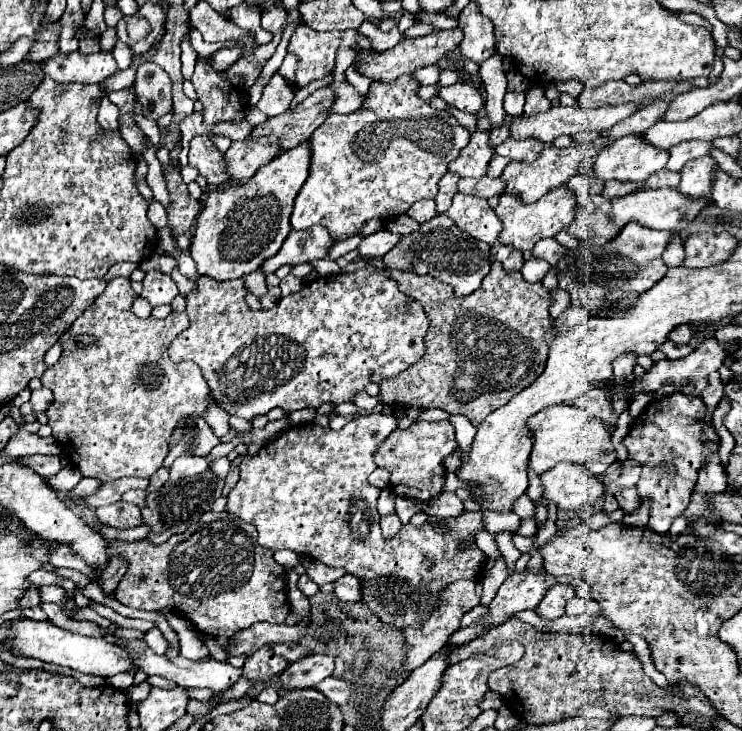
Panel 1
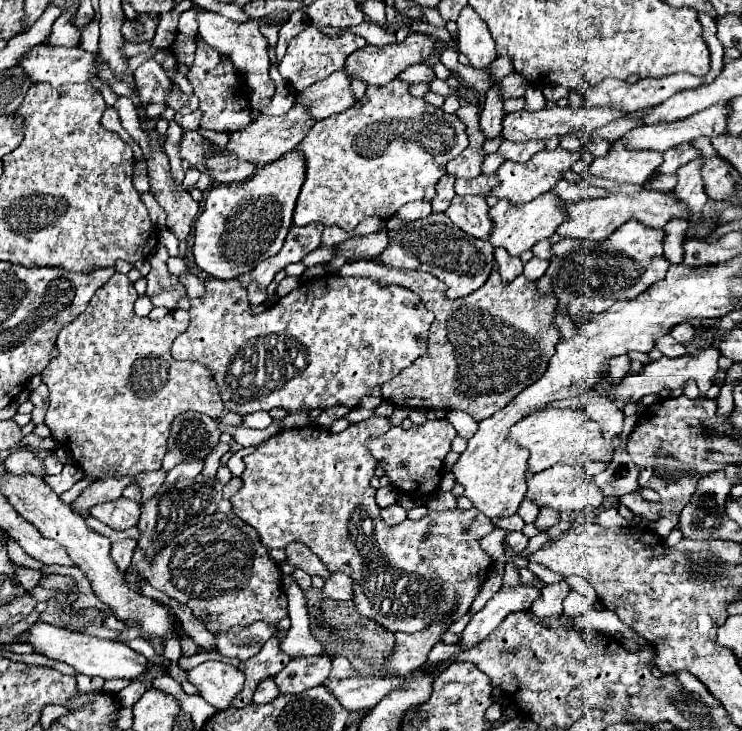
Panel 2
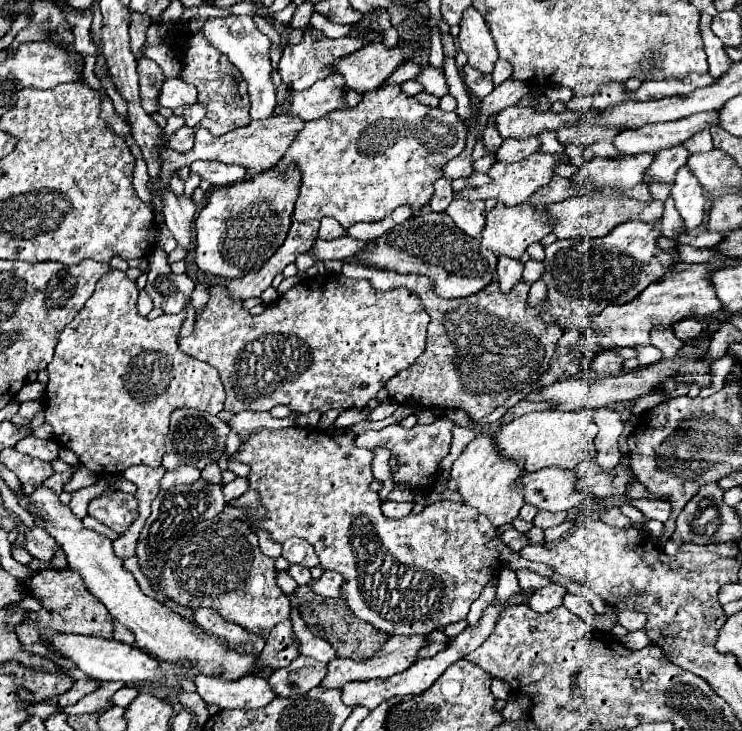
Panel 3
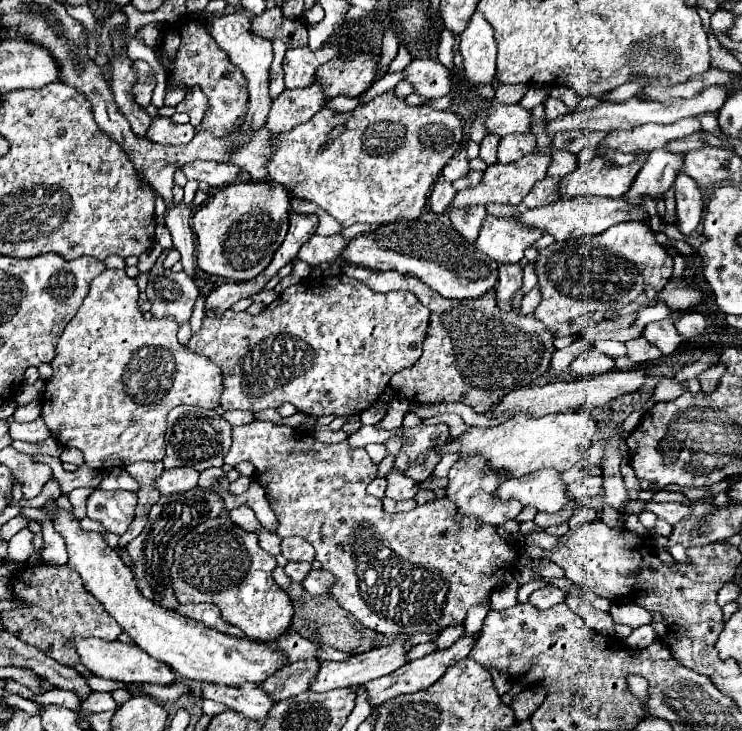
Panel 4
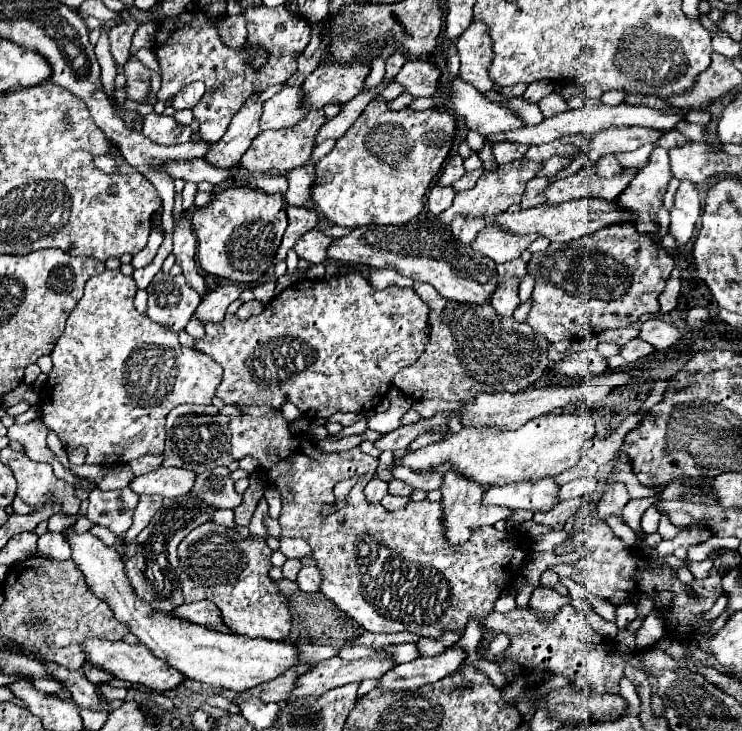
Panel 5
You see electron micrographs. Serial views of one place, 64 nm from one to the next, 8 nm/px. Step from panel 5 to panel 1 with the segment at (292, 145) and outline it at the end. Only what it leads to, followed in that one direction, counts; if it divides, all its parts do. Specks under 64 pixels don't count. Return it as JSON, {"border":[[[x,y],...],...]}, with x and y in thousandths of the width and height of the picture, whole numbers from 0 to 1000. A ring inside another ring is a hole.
{"border":[[[542,104],[542,107],[534,107],[531,112],[526,115],[518,115],[518,112],[501,112],[499,115],[499,123],[493,129],[493,140],[488,148],[482,148],[477,156],[447,156],[434,172],[429,172],[429,178],[423,178],[423,183],[418,186],[418,238],[415,238],[415,246],[410,249],[404,265],[399,268],[399,276],[396,276],[396,293],[391,298],[391,306],[399,312],[399,315],[415,315],[418,309],[423,306],[434,306],[437,312],[442,312],[442,317],[456,326],[456,328],[464,328],[469,323],[477,323],[488,306],[499,298],[509,298],[509,301],[526,301],[526,298],[534,298],[539,293],[544,293],[561,274],[569,274],[569,271],[585,271],[588,268],[588,260],[590,260],[590,246],[601,238],[604,233],[604,222],[615,219],[620,205],[631,197],[633,192],[633,181],[612,161],[606,159],[604,153],[598,150],[585,150],[574,137],[566,137],[561,131],[561,120],[563,120],[563,112],[555,107],[555,104]]]}

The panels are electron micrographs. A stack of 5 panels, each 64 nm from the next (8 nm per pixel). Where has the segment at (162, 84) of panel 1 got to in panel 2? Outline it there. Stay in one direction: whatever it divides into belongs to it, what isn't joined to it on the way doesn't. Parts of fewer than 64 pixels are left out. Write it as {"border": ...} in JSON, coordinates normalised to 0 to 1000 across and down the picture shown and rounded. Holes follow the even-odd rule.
{"border":[[[197,82],[191,90],[186,90],[186,96],[181,98],[181,107],[183,107],[189,140],[197,150],[197,159],[208,164],[216,161],[216,156],[224,148],[221,126],[232,115],[229,107],[224,104],[224,98],[210,82]]]}

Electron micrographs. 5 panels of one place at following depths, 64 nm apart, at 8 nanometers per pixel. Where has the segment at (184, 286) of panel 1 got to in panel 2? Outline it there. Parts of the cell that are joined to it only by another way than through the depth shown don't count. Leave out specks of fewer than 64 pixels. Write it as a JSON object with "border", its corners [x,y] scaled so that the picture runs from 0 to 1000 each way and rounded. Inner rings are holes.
{"border":[[[248,372],[248,375],[243,378],[243,386],[251,389],[251,402],[253,402],[256,410],[259,410],[259,408],[270,408],[270,405],[275,402],[275,386],[272,386],[267,378],[261,378],[261,375],[256,375],[256,372]]]}

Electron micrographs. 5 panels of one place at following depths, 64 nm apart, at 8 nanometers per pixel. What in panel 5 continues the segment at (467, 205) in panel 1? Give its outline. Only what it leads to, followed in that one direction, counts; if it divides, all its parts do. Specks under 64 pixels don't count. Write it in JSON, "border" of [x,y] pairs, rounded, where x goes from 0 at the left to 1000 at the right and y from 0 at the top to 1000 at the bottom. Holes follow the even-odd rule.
{"border":[[[612,298],[612,304],[606,309],[609,309],[612,326],[620,334],[636,334],[639,326],[642,326],[642,320],[655,309],[655,301],[652,298],[633,298],[633,301]]]}

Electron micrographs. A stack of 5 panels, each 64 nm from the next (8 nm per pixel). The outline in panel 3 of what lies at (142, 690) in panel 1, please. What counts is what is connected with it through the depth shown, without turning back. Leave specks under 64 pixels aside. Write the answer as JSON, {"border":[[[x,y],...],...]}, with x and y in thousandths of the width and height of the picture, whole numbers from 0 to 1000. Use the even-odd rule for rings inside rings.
{"border":[[[167,938],[167,941],[162,941],[162,944],[154,949],[154,963],[170,969],[183,952],[186,952],[186,944],[183,944],[181,938]]]}

